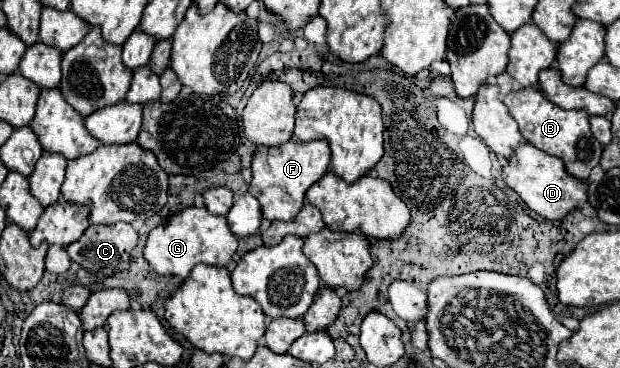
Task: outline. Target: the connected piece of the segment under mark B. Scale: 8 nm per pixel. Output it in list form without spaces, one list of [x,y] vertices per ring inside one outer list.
[[[539,90],[509,92],[503,102],[507,104],[509,114],[515,118],[515,122],[519,124],[519,132],[529,144],[551,156],[561,158],[567,174],[579,180],[587,180],[589,172],[599,164],[603,148],[589,130],[589,114],[585,110],[563,110],[551,104],[543,94],[539,94]]]

